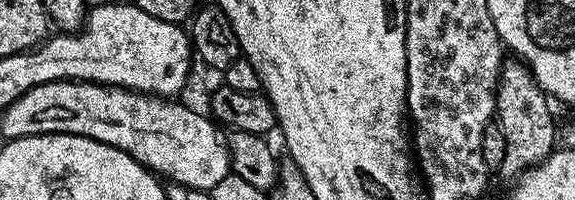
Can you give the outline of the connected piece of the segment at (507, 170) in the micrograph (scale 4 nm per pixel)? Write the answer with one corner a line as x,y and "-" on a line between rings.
509,59
501,66
501,77
497,80
496,124
501,126
503,139
507,139
507,155
503,155
503,163
499,176
505,183
526,173
543,159
547,159
559,141
559,129
553,122
553,113
549,110
550,98
539,87
533,78
533,72
520,59

